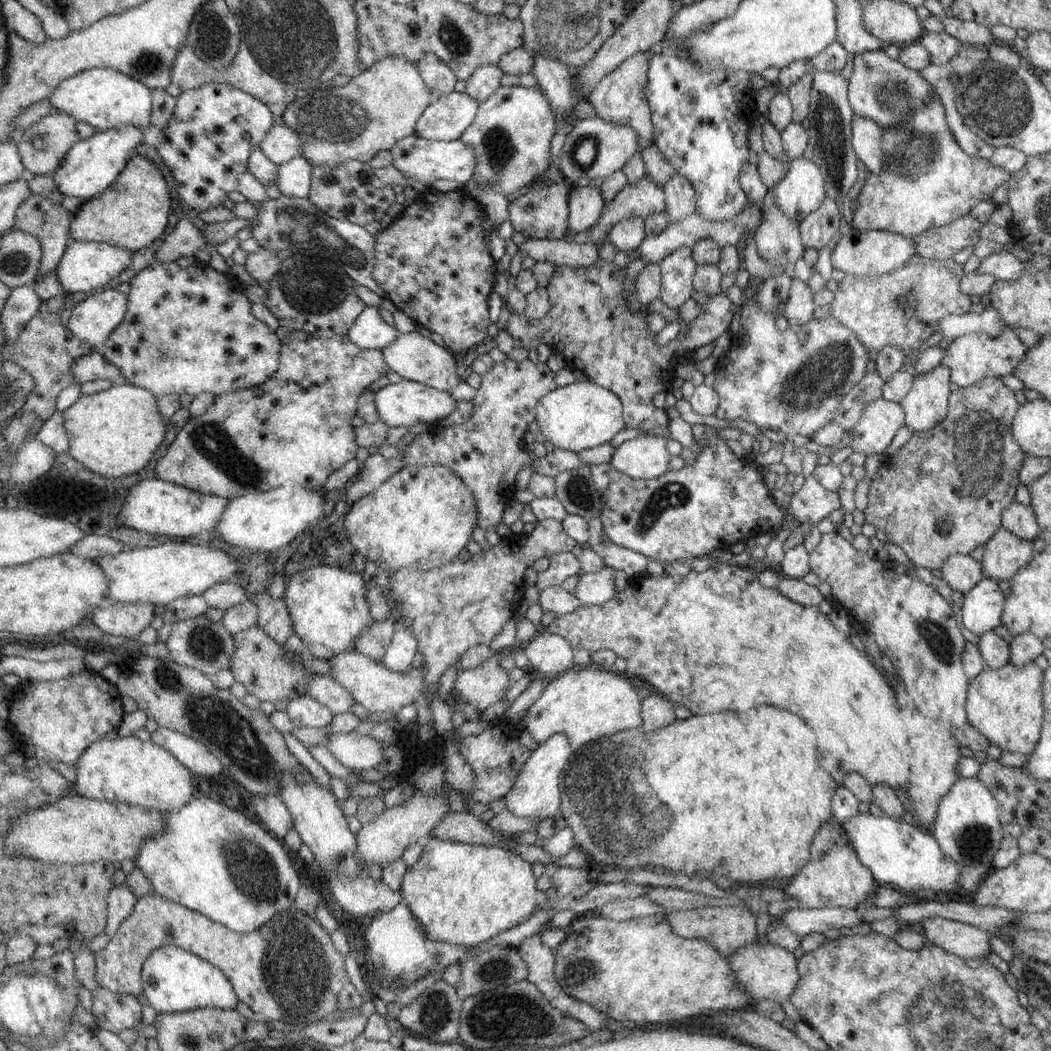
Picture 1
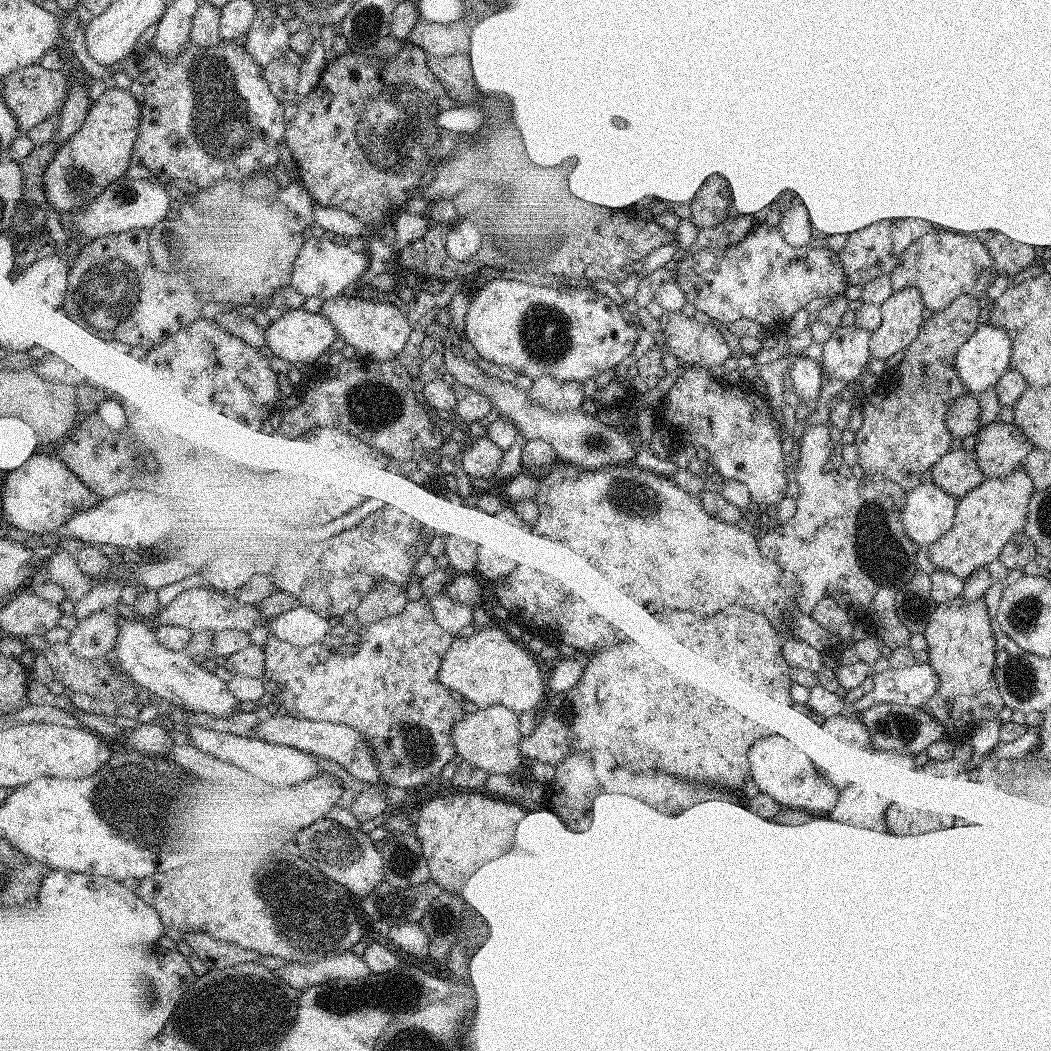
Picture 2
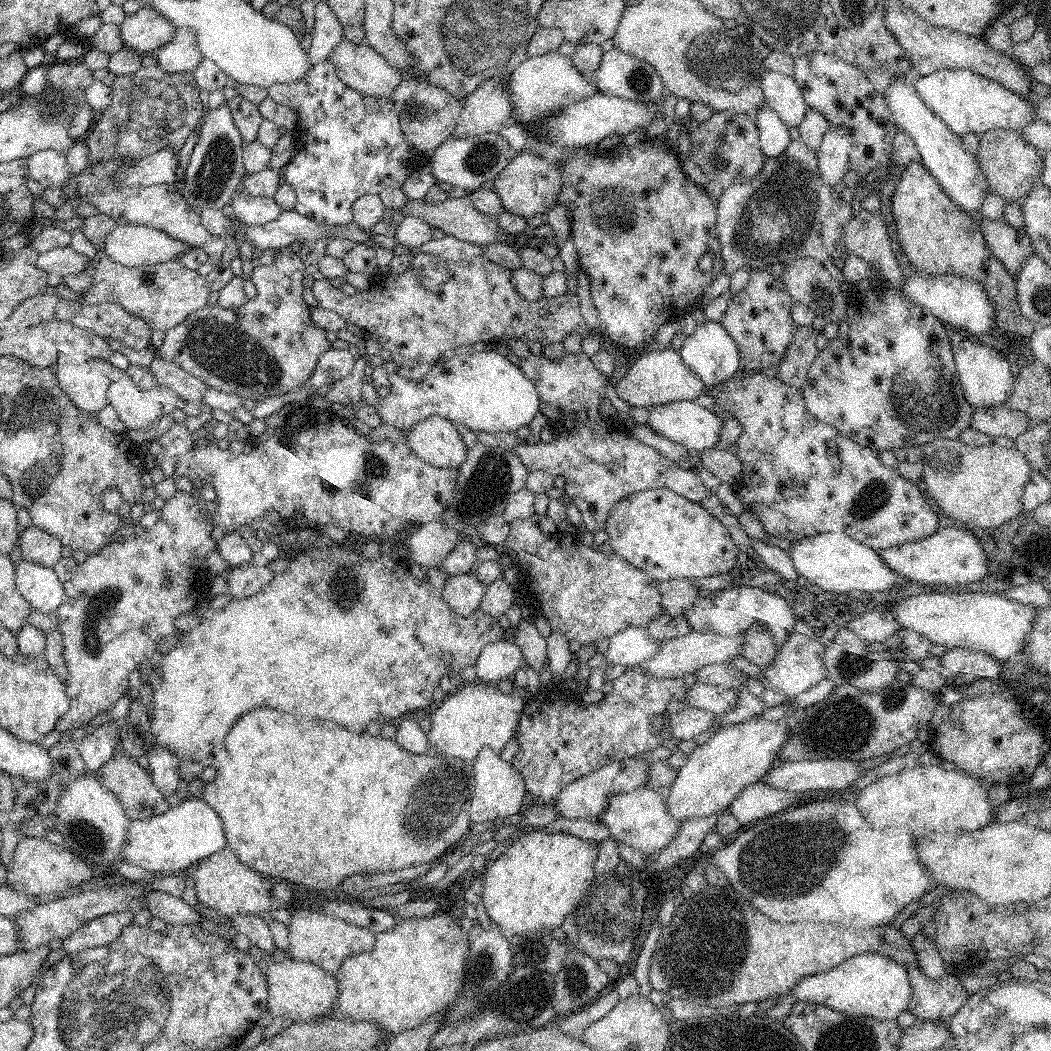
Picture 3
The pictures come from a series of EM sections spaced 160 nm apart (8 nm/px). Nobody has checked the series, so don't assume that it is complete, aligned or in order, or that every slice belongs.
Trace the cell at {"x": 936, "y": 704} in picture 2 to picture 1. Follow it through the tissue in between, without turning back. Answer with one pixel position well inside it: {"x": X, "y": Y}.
{"x": 1007, "y": 708}

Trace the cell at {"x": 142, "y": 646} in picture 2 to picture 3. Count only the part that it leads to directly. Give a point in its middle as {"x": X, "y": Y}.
{"x": 712, "y": 775}

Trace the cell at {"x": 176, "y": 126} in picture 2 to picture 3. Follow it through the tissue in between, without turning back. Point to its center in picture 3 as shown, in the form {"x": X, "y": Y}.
{"x": 788, "y": 210}

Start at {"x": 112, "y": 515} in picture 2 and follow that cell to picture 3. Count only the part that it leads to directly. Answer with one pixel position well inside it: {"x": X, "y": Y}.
{"x": 832, "y": 562}

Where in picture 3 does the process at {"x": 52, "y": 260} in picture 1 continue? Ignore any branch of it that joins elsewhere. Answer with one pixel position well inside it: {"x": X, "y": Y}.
{"x": 1007, "y": 246}

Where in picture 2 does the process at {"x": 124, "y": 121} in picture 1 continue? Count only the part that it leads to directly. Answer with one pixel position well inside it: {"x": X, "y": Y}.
{"x": 4, "y": 32}

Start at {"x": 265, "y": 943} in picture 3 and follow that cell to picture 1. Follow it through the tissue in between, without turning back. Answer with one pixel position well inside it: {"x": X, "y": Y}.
{"x": 800, "y": 921}

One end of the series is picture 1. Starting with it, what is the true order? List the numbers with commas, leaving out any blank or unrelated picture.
1, 3, 2

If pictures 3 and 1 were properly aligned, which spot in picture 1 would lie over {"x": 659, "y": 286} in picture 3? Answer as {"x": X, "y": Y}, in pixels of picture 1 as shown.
{"x": 423, "y": 290}

